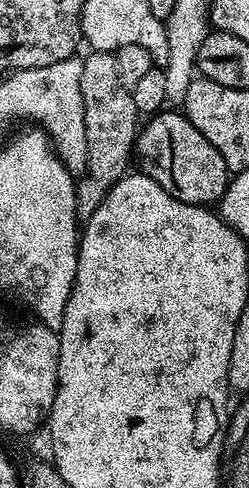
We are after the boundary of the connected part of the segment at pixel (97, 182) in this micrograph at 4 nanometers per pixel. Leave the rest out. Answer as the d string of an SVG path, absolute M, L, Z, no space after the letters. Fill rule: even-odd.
M93 50L89 55L84 55L81 62L80 85L83 94L83 116L86 117L89 158L86 160L86 173L76 179L75 191L77 190L77 210L82 214L82 219L88 220L95 212L95 208L103 204L110 188L120 178L125 177L130 169L131 155L137 141L139 115L130 87L123 85L119 81L119 72L115 72L115 53Z

